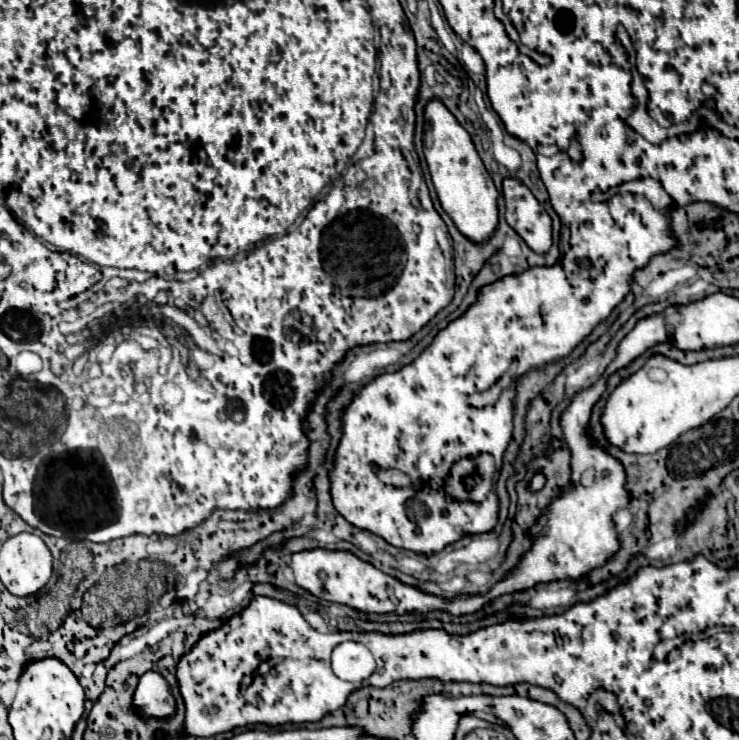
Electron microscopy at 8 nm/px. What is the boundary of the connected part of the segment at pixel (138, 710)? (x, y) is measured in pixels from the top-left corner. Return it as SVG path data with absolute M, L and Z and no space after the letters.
M148 671L140 677L134 691L134 713L140 719L170 719L176 715L176 699L160 673Z

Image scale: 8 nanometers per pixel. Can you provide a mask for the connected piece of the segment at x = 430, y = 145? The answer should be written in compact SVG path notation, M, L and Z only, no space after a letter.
M430 101L426 105L426 129L424 129L424 157L432 175L442 209L454 221L458 231L472 243L484 243L492 239L498 227L498 191L478 157L468 131L456 121L456 117L440 103Z

